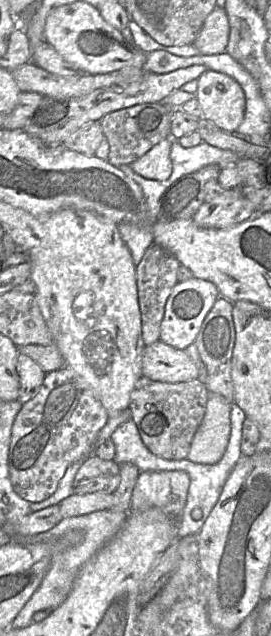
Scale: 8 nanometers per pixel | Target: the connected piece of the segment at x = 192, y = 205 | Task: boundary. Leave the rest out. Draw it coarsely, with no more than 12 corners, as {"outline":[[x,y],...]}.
{"outline":[[209,164],[173,182],[160,198],[158,221],[192,219],[204,203]]}

